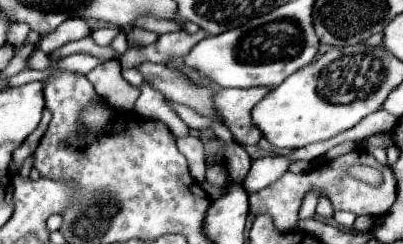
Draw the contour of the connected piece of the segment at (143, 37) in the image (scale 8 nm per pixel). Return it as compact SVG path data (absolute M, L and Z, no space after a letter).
M133 27L131 33L127 33L127 41L129 45L135 45L135 43L141 43L141 45L149 45L149 43L155 43L159 35L151 33L151 31L145 31L145 29L139 29L139 27Z

